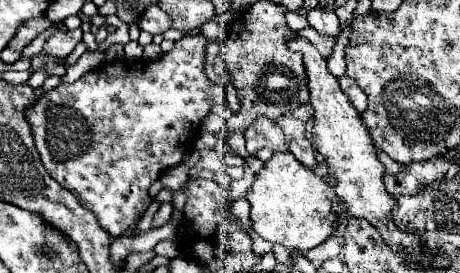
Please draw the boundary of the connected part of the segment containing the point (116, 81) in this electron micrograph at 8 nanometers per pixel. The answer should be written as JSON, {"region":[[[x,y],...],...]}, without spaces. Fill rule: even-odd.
{"region":[[[192,34],[174,44],[174,48],[162,54],[158,60],[124,60],[114,64],[104,64],[94,72],[86,72],[72,84],[58,84],[26,106],[24,116],[34,136],[36,150],[42,158],[48,174],[92,210],[112,236],[122,236],[150,206],[148,188],[160,176],[162,170],[178,166],[186,154],[192,152],[192,144],[200,134],[200,122],[214,108],[216,96],[224,96],[224,88],[210,82],[204,74],[204,46],[206,38],[202,34]],[[172,74],[182,74],[182,90],[178,78]]]}

